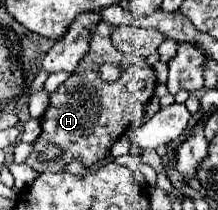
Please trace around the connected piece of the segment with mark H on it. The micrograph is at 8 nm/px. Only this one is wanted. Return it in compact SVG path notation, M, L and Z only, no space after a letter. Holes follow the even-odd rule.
M99 21L91 27L89 51L79 61L73 75L49 97L49 109L41 119L41 135L35 141L35 153L41 155L47 151L47 145L55 145L61 149L61 155L53 161L41 161L39 157L27 157L27 165L31 165L37 173L45 171L63 171L65 163L71 159L81 159L87 167L105 157L111 145L131 127L133 121L143 119L145 107L153 97L153 89L157 85L155 69L147 65L145 57L127 55L113 47L111 33L113 25L107 21ZM113 63L123 67L123 73L117 81L105 83L99 75L101 65Z

